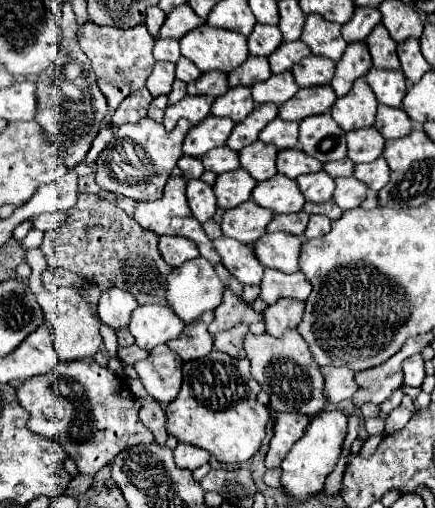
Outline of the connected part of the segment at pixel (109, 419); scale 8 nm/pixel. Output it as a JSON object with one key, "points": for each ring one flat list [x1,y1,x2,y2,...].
{"points":[[81,359,79,363,57,363,57,367,47,375,27,379,17,389,17,397,19,403,31,413,31,431,59,441,69,457,77,463,79,473,95,475,123,449,131,445,153,443,151,431,139,419,143,401,135,399,129,385,125,385,125,379,115,375,113,381,109,367,97,365,95,359]]}

